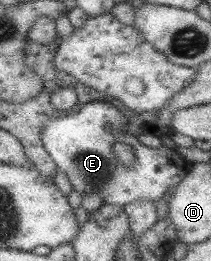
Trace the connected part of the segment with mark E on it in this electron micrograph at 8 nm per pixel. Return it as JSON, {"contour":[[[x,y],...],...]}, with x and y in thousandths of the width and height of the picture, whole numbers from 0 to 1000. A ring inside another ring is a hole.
{"contour":[[[445,387],[403,398],[365,433],[322,433],[232,464],[194,490],[199,552],[313,667],[351,728],[417,736],[436,720],[474,728],[493,778],[531,778],[578,793],[611,774],[692,762],[749,774],[773,743],[834,713],[915,644],[915,628],[863,602],[839,567],[716,567],[611,506],[531,510],[521,475],[588,475],[597,448],[540,395]],[[588,548],[640,567],[645,617],[597,640],[536,594],[531,556]]]}

